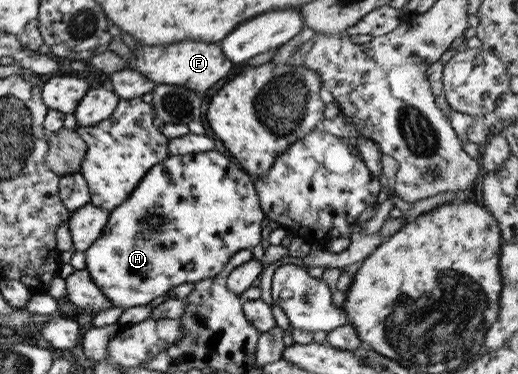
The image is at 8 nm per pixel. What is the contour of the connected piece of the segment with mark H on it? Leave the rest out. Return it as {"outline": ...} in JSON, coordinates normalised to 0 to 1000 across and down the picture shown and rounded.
{"outline":[[[415,401],[384,406],[376,412],[353,412],[324,417],[319,428],[292,444],[282,468],[264,489],[253,519],[234,545],[214,559],[208,570],[207,591],[193,631],[187,634],[164,668],[162,719],[174,733],[176,749],[193,770],[203,797],[216,807],[216,818],[234,824],[253,824],[253,818],[276,818],[295,797],[320,786],[336,765],[346,765],[355,754],[378,757],[392,746],[413,746],[417,733],[431,722],[444,684],[463,666],[485,666],[504,647],[504,615],[512,578],[500,551],[500,532],[486,489],[486,473],[473,457],[458,449],[438,417],[431,417]]]}

